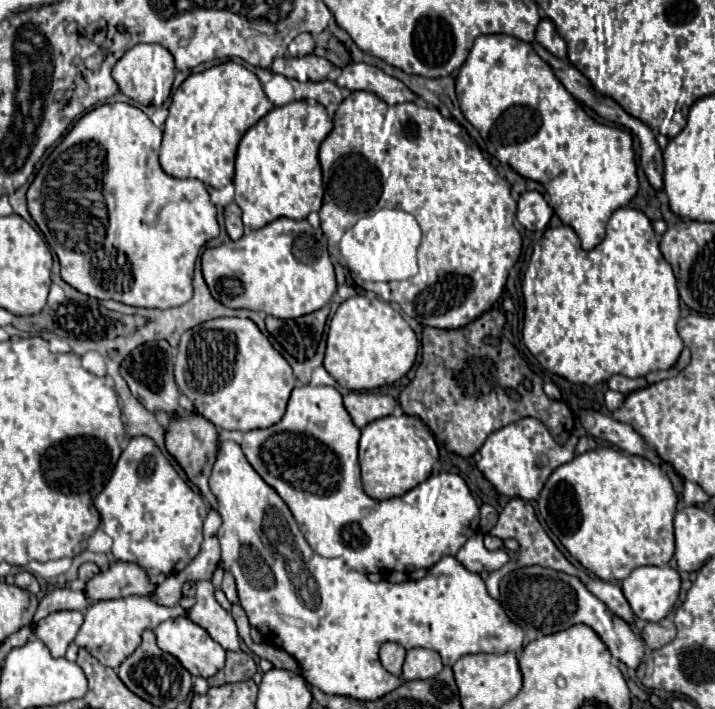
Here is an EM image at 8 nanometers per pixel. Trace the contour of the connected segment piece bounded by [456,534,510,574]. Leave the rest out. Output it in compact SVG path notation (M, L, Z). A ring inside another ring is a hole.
M476 534L472 536L462 548L460 552L456 554L456 560L470 572L492 572L492 570L498 570L500 568L500 562L508 562L508 554L506 550L486 550L484 548L484 542L482 542L482 534Z

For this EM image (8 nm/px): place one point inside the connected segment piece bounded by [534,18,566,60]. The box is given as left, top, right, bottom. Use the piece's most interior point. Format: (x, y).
(546, 35)

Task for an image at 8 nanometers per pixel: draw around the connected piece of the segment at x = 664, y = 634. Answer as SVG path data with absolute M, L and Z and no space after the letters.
M664 618L660 622L648 622L642 630L642 640L650 650L662 648L664 644L676 638L676 626L672 618Z

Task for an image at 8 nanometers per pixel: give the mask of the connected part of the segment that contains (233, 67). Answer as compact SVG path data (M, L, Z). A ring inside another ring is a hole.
M232 60L190 74L172 96L164 126L160 164L168 176L196 178L212 188L224 188L234 178L236 148L244 132L266 116L274 104L266 98L254 72Z

